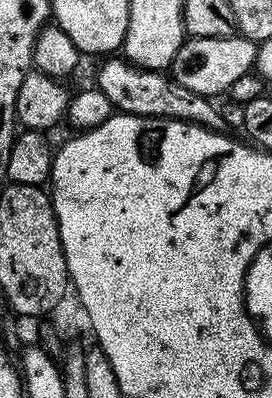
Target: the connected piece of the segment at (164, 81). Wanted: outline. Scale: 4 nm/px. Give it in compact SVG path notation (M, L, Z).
M104 58L99 62L100 69L96 72L95 87L102 90L102 94L106 94L106 98L110 98L113 109L117 113L125 116L145 116L146 118L158 118L159 120L185 120L187 124L201 124L203 128L207 128L210 132L227 133L229 128L225 119L220 115L217 105L213 103L207 96L200 96L194 90L182 85L175 77L167 71L161 70L155 72L149 68L139 68L137 64L131 64L129 60L123 58Z

